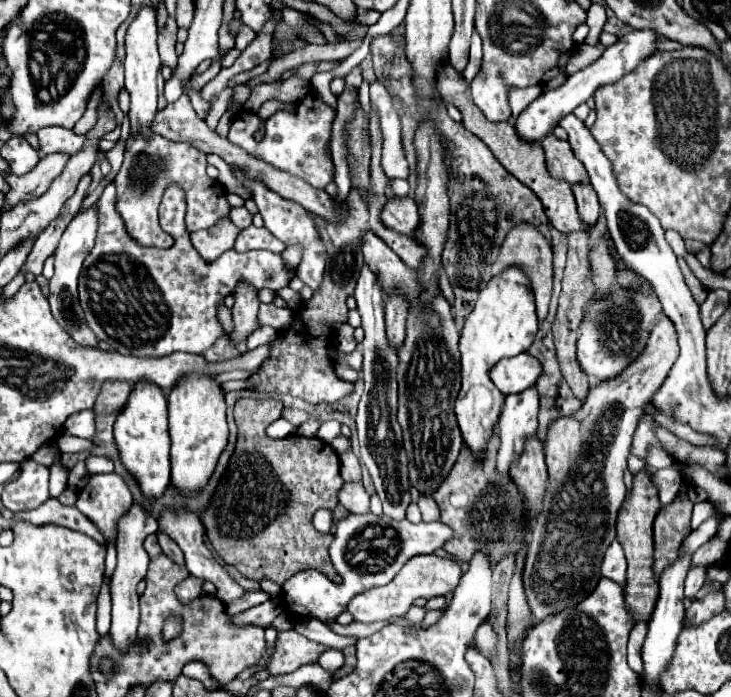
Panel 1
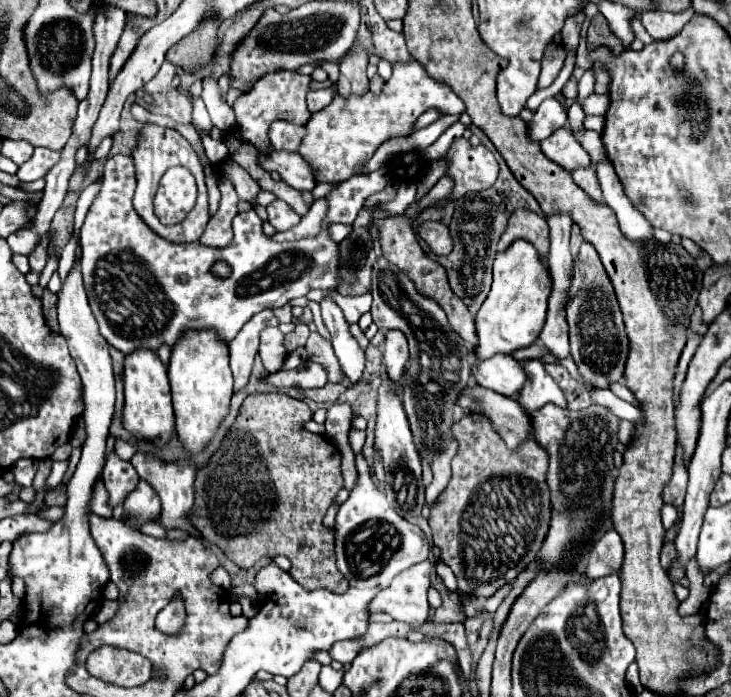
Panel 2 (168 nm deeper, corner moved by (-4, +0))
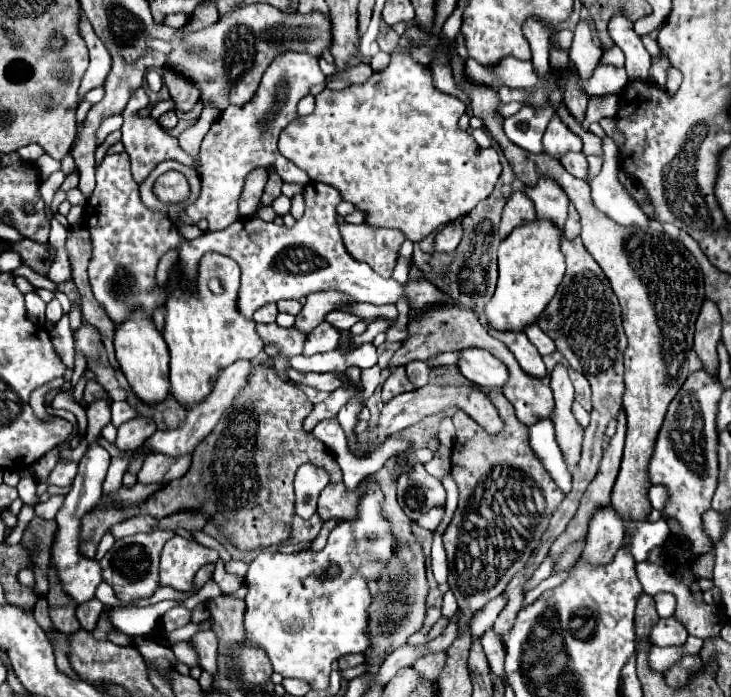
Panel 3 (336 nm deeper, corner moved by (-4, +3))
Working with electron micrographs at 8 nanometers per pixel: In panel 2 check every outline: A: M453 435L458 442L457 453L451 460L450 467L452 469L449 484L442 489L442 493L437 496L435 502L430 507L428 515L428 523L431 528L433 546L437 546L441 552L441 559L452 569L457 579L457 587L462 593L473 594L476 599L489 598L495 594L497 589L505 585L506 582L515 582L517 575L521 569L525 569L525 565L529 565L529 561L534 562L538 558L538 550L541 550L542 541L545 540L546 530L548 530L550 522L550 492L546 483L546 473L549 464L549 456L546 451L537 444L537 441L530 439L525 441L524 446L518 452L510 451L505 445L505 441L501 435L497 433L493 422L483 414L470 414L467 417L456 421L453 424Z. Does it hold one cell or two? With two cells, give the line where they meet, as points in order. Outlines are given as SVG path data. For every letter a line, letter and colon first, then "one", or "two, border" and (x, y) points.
A: one

